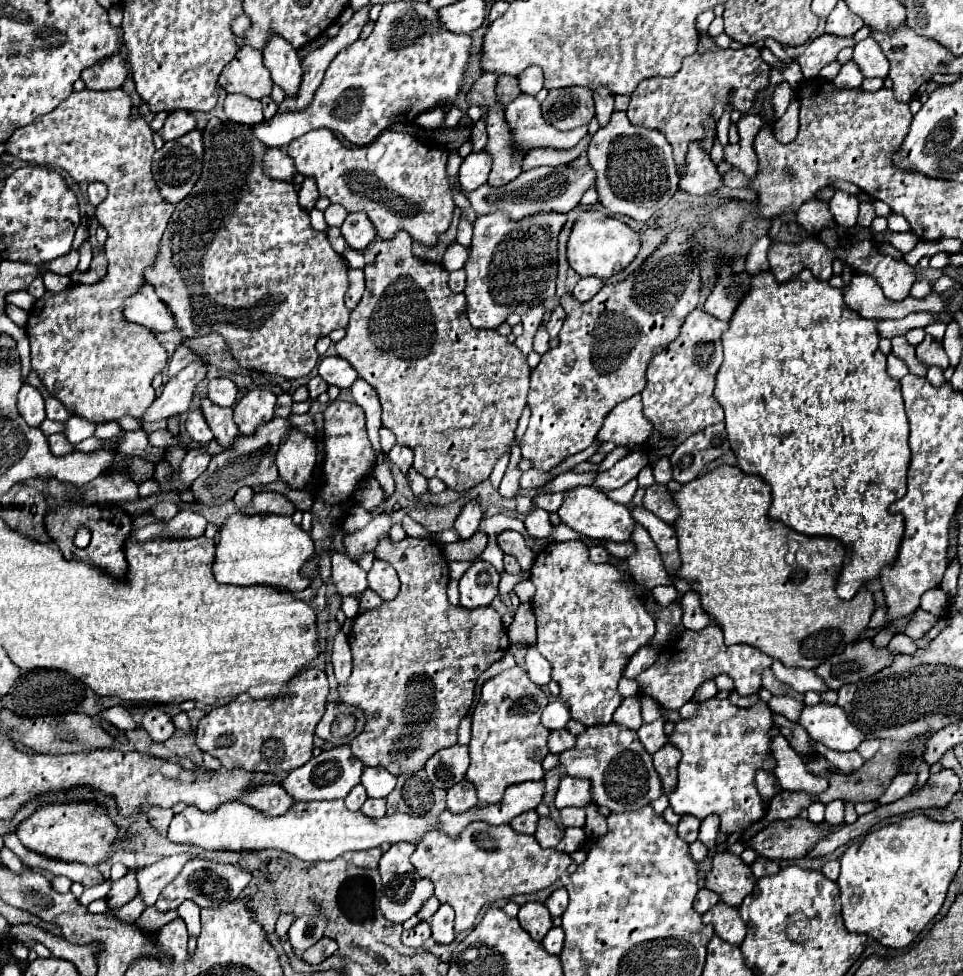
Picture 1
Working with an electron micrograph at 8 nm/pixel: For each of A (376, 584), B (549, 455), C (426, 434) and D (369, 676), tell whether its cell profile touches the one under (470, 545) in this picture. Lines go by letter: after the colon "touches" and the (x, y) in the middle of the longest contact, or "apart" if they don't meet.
A: apart
B: apart
C: apart
D: touches (444, 556)

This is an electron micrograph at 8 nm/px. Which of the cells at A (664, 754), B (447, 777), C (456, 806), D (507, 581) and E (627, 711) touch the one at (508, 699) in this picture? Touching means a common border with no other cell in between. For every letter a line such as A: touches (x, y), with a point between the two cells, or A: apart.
A: apart
B: touches (469, 761)
C: touches (474, 789)
D: apart
E: apart

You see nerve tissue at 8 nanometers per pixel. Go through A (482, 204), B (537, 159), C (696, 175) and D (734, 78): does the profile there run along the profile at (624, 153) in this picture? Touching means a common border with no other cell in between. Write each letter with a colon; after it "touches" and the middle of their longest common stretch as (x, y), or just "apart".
A: touches (591, 168)
B: touches (589, 144)
C: touches (678, 179)
D: touches (660, 132)

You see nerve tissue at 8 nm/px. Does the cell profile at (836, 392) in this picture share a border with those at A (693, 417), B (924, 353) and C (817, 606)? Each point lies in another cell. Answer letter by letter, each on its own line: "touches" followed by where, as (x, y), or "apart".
A: touches (718, 371)
B: apart
C: touches (805, 534)

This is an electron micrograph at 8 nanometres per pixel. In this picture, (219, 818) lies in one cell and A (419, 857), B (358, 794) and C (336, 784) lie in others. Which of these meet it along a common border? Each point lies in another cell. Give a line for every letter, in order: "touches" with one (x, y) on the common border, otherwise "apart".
A: touches (462, 831)
B: touches (349, 808)
C: touches (317, 800)

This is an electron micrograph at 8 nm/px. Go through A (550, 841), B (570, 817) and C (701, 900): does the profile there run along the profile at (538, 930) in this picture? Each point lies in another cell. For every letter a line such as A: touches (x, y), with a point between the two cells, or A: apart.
A: apart
B: apart
C: apart

